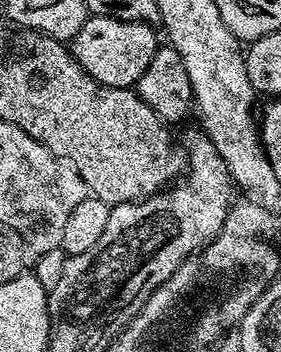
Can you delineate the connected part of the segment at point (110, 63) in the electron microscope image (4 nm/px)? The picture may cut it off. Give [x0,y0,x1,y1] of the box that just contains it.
[69,16,160,89]

